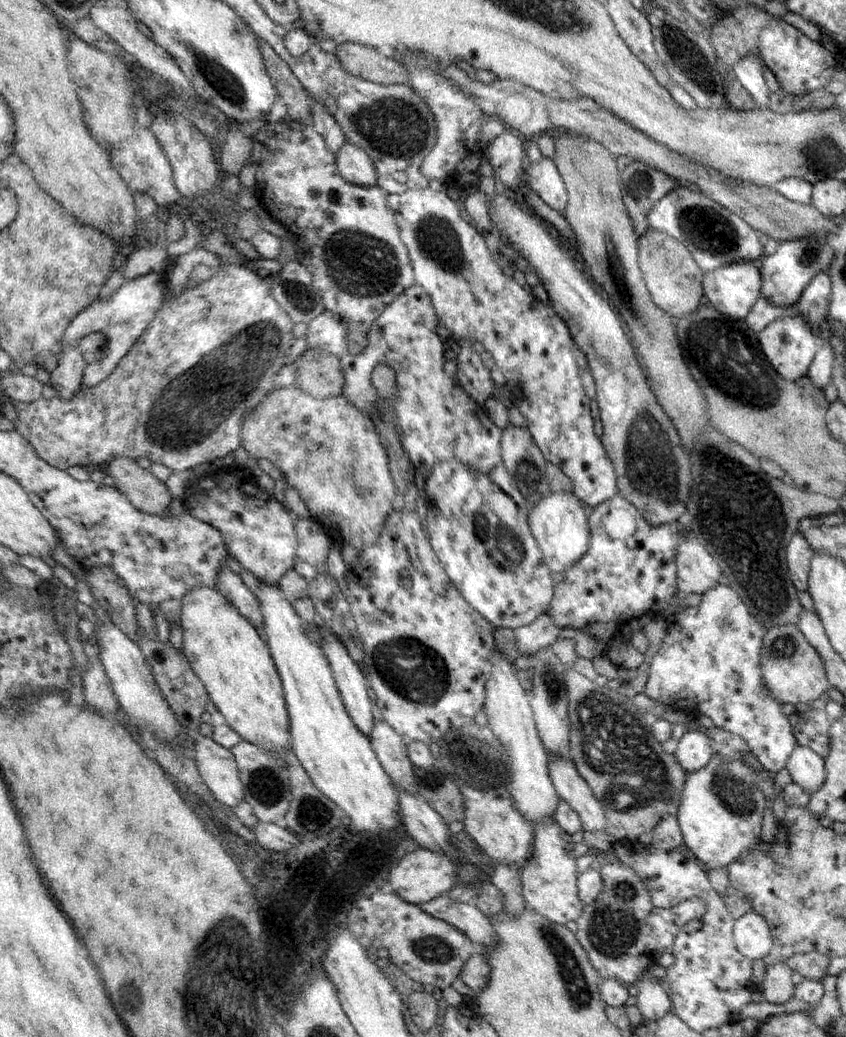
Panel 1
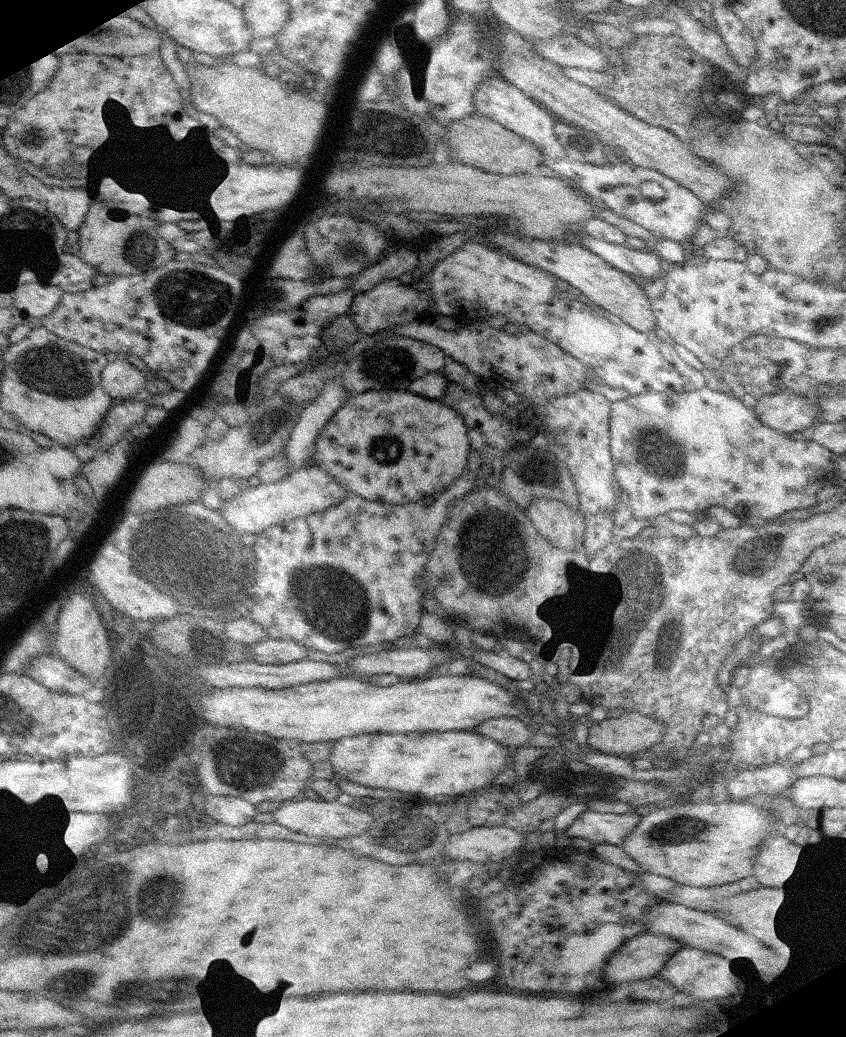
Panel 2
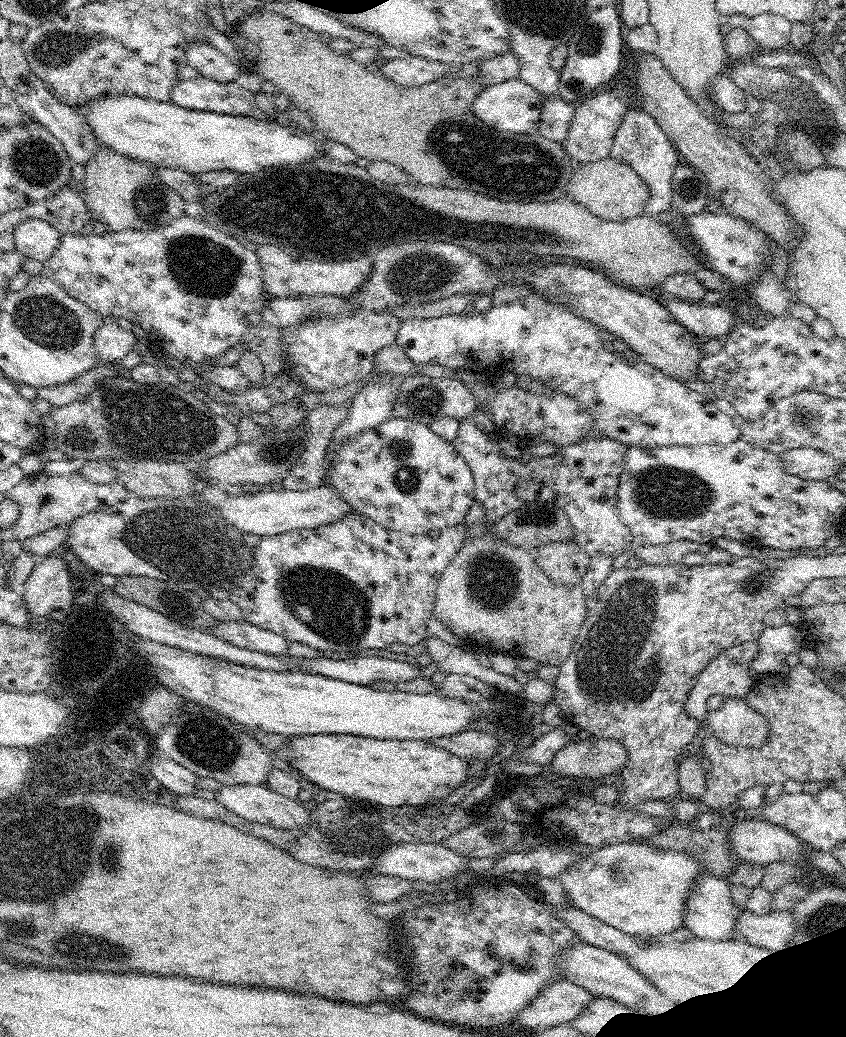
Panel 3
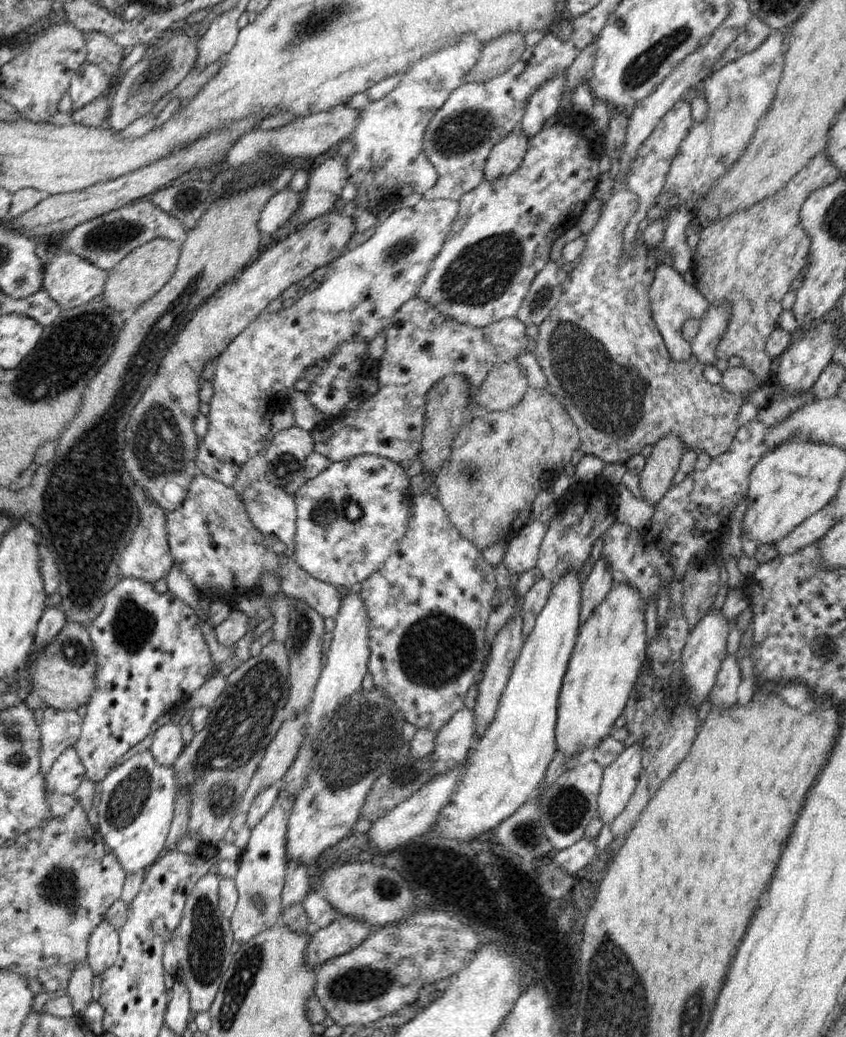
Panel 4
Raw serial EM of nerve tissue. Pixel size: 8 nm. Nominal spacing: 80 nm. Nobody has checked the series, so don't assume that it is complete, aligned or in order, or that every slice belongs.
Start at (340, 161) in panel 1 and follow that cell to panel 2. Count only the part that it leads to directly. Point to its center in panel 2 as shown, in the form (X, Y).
(787, 413)

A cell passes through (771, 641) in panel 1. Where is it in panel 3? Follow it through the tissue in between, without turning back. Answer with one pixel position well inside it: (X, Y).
(122, 193)

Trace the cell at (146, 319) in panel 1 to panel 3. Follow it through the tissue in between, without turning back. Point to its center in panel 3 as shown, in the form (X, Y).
(726, 673)

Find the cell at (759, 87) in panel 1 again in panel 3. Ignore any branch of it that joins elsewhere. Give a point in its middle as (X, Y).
(769, 32)

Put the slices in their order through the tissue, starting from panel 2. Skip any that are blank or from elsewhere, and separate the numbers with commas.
2, 3, 4, 1

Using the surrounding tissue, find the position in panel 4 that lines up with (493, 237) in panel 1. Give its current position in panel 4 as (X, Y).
(331, 261)

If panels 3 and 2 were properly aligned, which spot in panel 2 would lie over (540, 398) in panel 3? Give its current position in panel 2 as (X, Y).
(512, 345)

